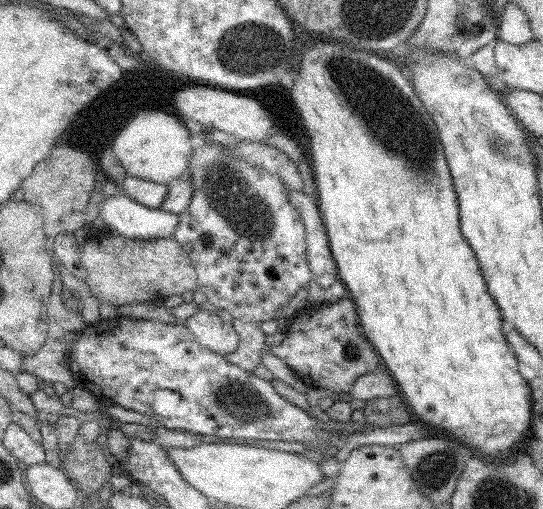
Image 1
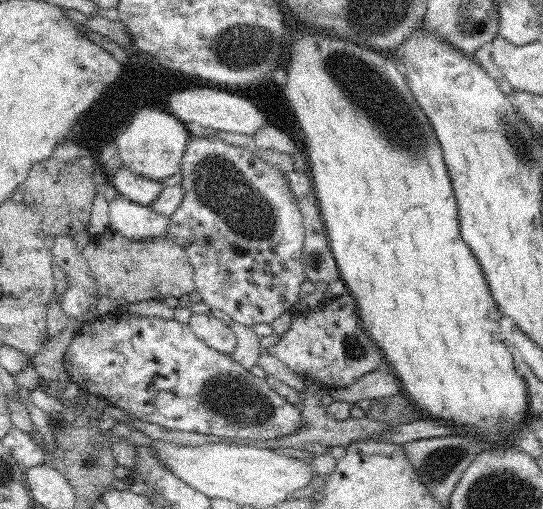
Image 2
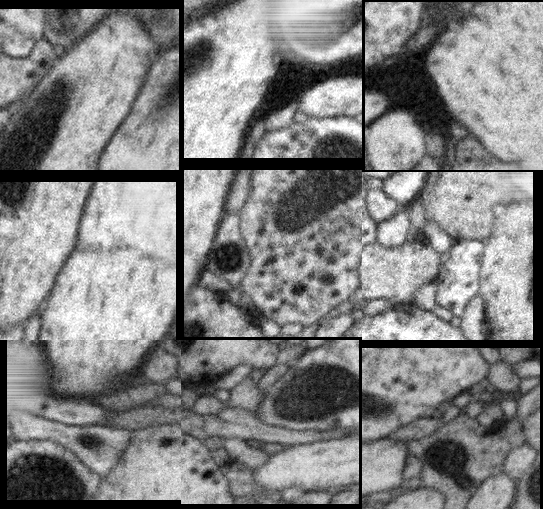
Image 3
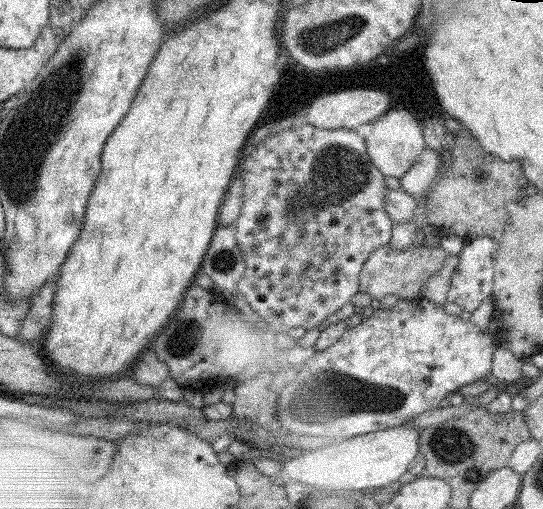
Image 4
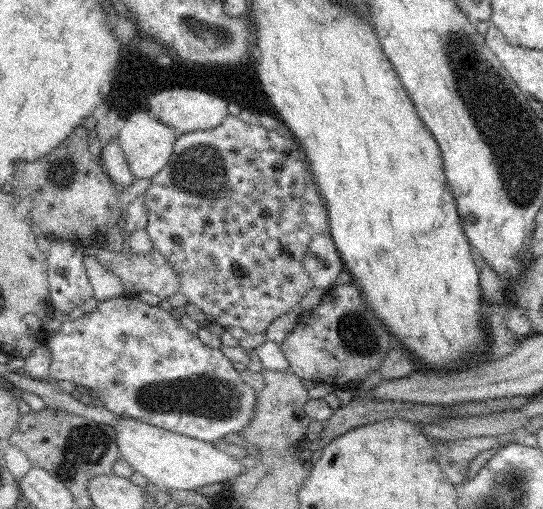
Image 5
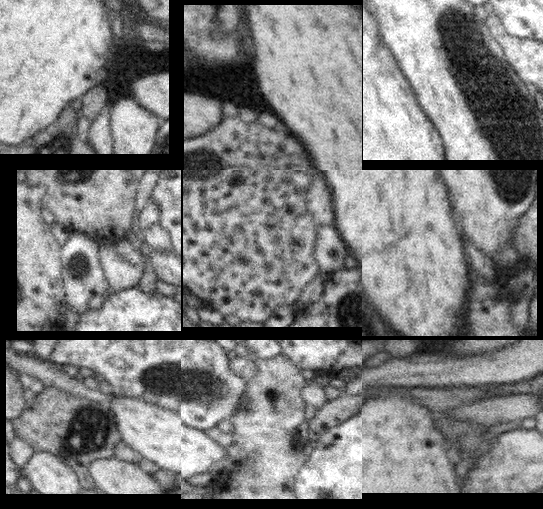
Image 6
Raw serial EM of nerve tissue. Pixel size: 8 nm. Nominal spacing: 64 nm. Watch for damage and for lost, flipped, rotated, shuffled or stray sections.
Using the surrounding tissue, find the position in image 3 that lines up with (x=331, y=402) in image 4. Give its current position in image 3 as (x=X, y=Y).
(x=328, y=397)

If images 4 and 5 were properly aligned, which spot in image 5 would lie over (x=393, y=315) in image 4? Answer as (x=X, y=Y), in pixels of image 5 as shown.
(x=149, y=315)

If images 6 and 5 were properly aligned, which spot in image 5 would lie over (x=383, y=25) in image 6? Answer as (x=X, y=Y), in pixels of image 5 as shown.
(x=383, y=35)

